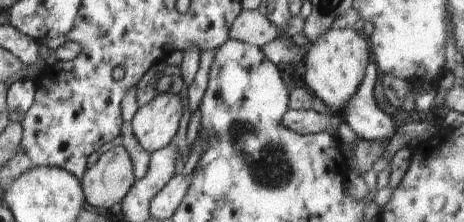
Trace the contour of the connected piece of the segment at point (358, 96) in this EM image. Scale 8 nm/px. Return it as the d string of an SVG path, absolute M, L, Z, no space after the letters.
M371 57L362 83L345 105L344 119L359 138L389 141L398 124L377 106L373 96L379 74L378 64Z

